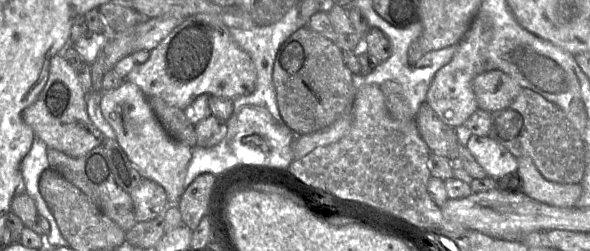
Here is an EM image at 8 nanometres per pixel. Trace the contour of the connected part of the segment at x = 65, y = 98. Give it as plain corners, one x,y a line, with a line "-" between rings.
61,54
55,55
50,60
46,86
37,100
22,112
23,121
48,148
70,157
82,157
100,145
105,138
88,116
86,96
78,73

